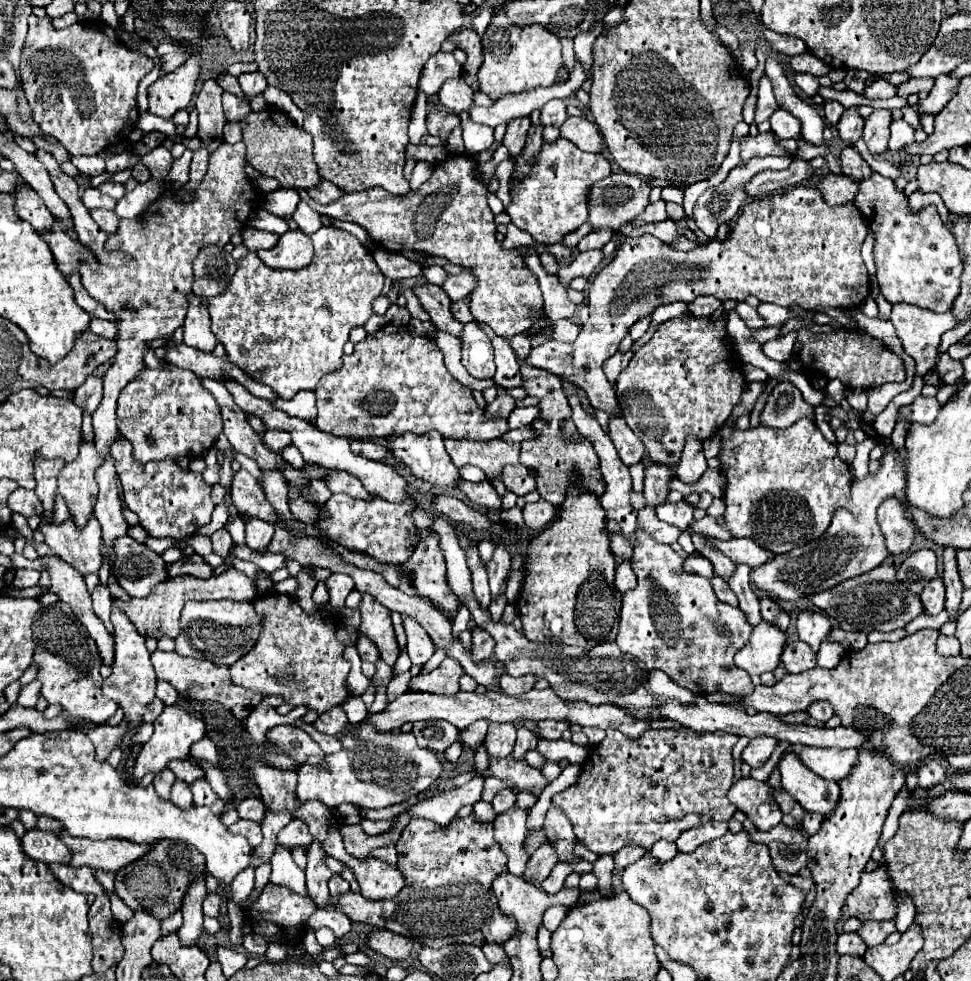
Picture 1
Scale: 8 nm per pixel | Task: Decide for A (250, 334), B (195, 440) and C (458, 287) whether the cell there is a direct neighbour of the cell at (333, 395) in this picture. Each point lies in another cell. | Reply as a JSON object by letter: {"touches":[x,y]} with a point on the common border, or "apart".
{"A":{"touches":[329,373]},"B":"apart","C":"apart"}

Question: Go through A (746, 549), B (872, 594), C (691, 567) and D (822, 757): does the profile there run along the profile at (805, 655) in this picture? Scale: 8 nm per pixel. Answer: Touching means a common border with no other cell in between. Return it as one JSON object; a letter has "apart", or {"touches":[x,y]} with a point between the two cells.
{"A":"apart","B":"apart","C":"apart","D":"apart"}

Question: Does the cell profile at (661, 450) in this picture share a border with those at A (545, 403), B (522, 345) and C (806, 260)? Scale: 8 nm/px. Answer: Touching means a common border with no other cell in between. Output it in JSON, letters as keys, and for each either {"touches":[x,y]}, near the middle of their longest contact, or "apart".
{"A":"apart","B":"apart","C":{"touches":[616,400]}}

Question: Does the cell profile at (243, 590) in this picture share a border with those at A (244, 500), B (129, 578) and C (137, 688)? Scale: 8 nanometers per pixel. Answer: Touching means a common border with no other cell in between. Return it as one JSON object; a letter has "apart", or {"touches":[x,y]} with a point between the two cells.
{"A":"apart","B":{"touches":[151,591]},"C":{"touches":[130,620]}}

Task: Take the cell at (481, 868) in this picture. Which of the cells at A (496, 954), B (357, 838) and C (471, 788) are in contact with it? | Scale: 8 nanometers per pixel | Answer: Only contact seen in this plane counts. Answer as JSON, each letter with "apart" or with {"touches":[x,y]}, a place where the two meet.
{"A":{"touches":[491,942]},"B":{"touches":[399,836]},"C":{"touches":[433,821]}}

